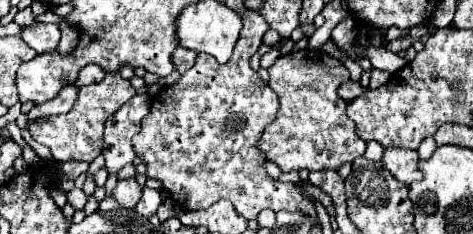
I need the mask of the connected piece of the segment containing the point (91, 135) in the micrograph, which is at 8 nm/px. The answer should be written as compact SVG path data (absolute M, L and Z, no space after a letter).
M108 73L100 83L80 87L78 99L68 113L48 117L40 125L32 123L32 139L46 145L58 163L66 163L66 161L92 163L94 157L102 153L102 131L106 119L112 113L116 113L116 109L120 109L134 95L136 89L130 85L128 79L122 79L120 73Z

